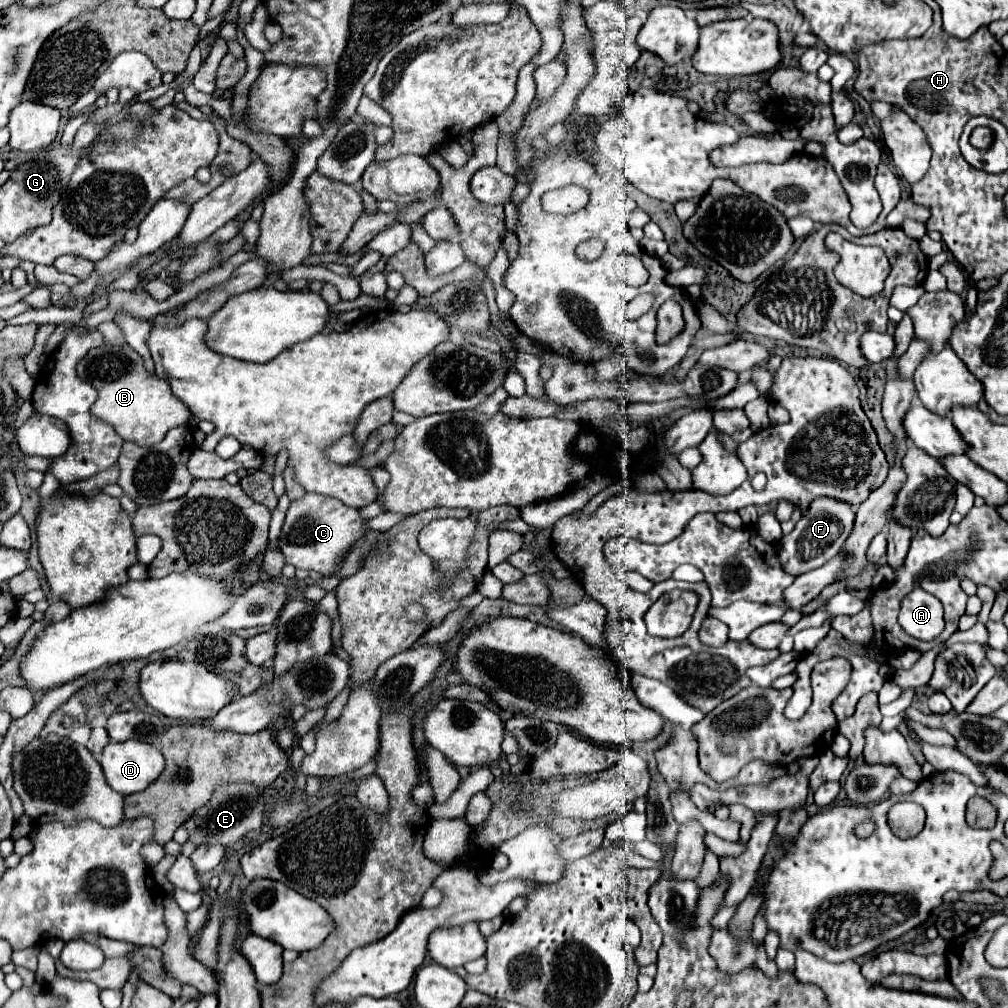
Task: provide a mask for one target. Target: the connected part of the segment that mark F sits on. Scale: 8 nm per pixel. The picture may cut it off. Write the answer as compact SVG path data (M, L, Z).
M819 497L811 501L807 513L797 521L795 529L789 535L783 535L779 541L779 559L787 573L801 575L819 565L825 565L835 553L845 545L847 537L853 533L855 509L851 505L843 505L843 501L835 501L833 497Z

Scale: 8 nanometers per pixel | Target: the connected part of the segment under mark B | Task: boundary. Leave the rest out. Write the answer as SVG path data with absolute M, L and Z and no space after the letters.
M129 345L91 349L77 365L77 373L99 391L99 399L91 407L91 413L113 425L125 441L151 447L159 443L169 429L189 423L191 411L171 393L169 381L149 373L143 357L139 357Z

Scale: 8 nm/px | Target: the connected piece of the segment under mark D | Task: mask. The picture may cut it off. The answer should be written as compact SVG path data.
M123 741L123 743L109 743L99 759L105 779L109 783L111 789L115 789L121 795L131 795L131 793L139 793L143 789L147 789L147 785L151 785L161 771L165 769L165 759L163 753L143 741Z

